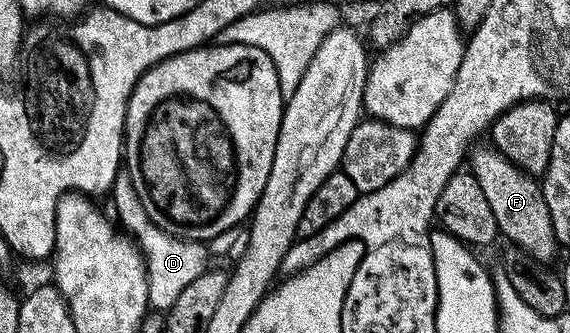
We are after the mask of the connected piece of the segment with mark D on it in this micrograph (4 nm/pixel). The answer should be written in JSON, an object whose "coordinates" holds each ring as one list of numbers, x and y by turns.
{"coordinates":[[121,169,112,182,110,200,116,206,115,218,119,226,134,240,137,247,140,248,144,264,148,270,148,301,155,310,167,312,168,308,178,301,182,289,194,281,203,271,209,270,208,251,203,242,193,241,190,239,181,239,162,230,146,213,134,185,130,181,127,170]]}

